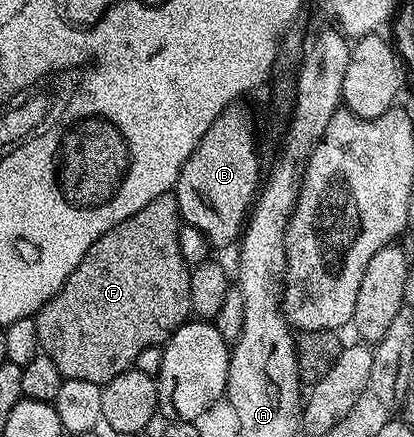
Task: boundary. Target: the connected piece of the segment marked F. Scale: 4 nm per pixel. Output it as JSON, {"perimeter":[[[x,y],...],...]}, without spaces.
{"perimeter":[[[171,192],[156,196],[156,200],[152,200],[152,204],[144,204],[144,208],[140,208],[140,212],[128,216],[128,220],[124,220],[120,224],[113,226],[108,232],[104,232],[104,236],[100,236],[100,240],[96,240],[92,244],[92,248],[88,248],[88,252],[84,252],[84,260],[80,260],[80,264],[76,264],[76,268],[68,276],[68,280],[64,280],[64,284],[60,289],[38,309],[37,314],[33,315],[41,353],[49,356],[52,364],[56,364],[56,368],[60,368],[63,379],[86,380],[103,387],[108,380],[112,380],[112,376],[131,369],[136,356],[140,356],[140,352],[144,352],[144,348],[162,346],[188,321],[192,314],[189,304],[191,267],[181,258],[180,246],[177,244],[179,227],[180,215],[177,193]]]}

